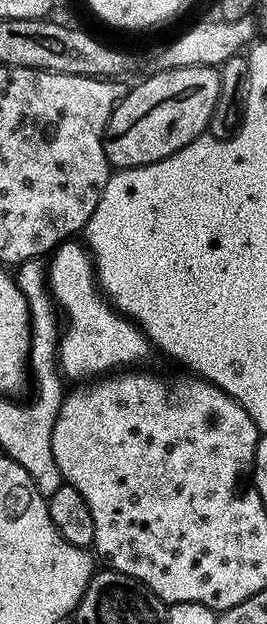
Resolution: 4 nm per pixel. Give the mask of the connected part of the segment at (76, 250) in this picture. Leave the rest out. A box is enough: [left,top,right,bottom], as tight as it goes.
[48,241,150,381]

